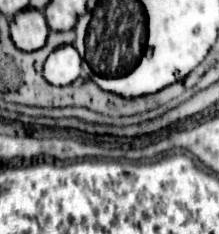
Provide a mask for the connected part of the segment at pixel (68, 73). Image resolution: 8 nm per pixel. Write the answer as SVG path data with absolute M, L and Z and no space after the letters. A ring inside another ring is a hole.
M60 46L46 58L46 64L44 64L46 82L50 82L52 86L72 84L82 74L80 62L82 58L74 46Z

